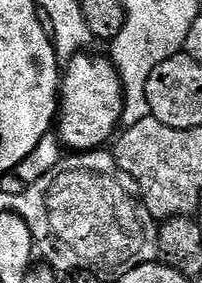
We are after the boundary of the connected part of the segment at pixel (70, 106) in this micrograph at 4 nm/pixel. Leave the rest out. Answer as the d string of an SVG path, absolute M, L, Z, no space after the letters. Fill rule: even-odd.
M88 52L78 54L64 66L59 86L59 112L55 118L55 133L62 146L78 153L108 146L118 132L125 106L125 94L121 92L121 80L112 60L108 56L89 56Z

